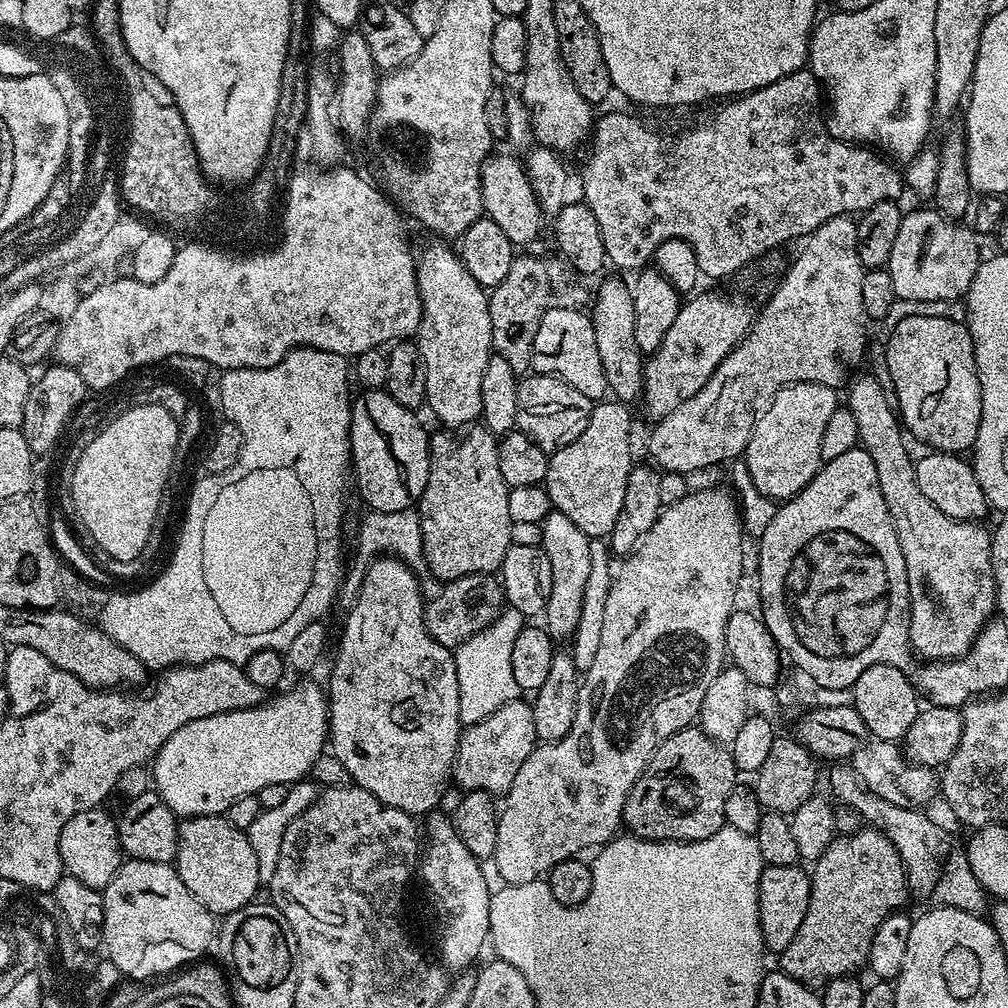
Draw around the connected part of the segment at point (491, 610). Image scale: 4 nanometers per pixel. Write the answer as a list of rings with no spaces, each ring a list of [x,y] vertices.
[[[486,572],[447,581],[441,588],[444,589],[433,600],[431,597],[424,605],[424,625],[430,634],[430,638],[434,638],[434,642],[453,650],[459,648],[462,642],[474,638],[474,634],[486,630],[486,626],[490,626],[490,622],[497,620],[506,607],[504,587],[500,585],[499,579],[495,575]]]

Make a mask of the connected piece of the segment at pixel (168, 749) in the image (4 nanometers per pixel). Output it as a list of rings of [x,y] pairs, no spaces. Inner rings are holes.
[[[300,684],[289,692],[281,691],[270,702],[258,708],[234,710],[226,714],[214,714],[210,718],[198,718],[198,722],[186,722],[182,730],[174,730],[170,738],[158,750],[150,764],[150,780],[154,790],[170,806],[177,818],[190,816],[218,816],[227,813],[230,802],[243,796],[263,793],[263,788],[275,784],[291,786],[305,779],[316,764],[320,751],[325,751],[328,735],[328,702],[323,687],[316,684]]]

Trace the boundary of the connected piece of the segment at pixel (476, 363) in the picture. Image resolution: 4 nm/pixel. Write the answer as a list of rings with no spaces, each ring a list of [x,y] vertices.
[[[432,242],[424,249],[419,249],[418,259],[416,262],[416,285],[420,291],[420,301],[422,302],[423,318],[420,320],[420,328],[414,337],[416,349],[422,354],[422,362],[426,370],[426,394],[424,399],[427,407],[432,407],[432,412],[444,424],[464,424],[463,426],[472,426],[480,420],[480,411],[482,410],[482,374],[486,371],[486,362],[494,355],[492,350],[492,331],[490,330],[490,306],[488,305],[489,293],[474,278],[470,278],[470,270],[460,261],[459,255],[447,248],[447,243]]]

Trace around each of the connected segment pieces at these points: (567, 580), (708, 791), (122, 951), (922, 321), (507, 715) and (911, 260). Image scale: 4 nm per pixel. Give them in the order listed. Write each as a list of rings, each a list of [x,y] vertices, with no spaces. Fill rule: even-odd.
[[[552,511],[542,525],[540,547],[544,549],[546,558],[550,558],[550,598],[546,602],[542,616],[546,621],[548,635],[553,638],[564,636],[572,638],[582,615],[583,595],[589,573],[594,569],[592,563],[593,541],[566,514]]]
[[[698,726],[683,728],[652,755],[638,782],[634,782],[626,798],[623,827],[643,840],[679,840],[682,844],[705,840],[725,827],[726,798],[737,783],[738,773],[731,751],[717,740],[710,739]]]
[[[125,859],[121,863],[120,868],[114,874],[114,878],[102,889],[104,897],[104,938],[102,948],[107,959],[114,962],[114,966],[118,966],[121,977],[132,980],[148,980],[163,977],[165,974],[175,973],[177,970],[183,969],[185,966],[191,965],[193,962],[199,961],[200,956],[208,948],[208,943],[214,940],[214,917],[212,913],[206,910],[206,906],[202,906],[202,902],[198,902],[198,898],[194,898],[194,894],[190,894],[190,890],[186,890],[186,885],[182,883],[182,878],[178,878],[175,867],[172,864],[163,864],[162,862],[142,862],[141,860]]]
[[[911,316],[898,322],[886,339],[884,364],[892,379],[891,391],[903,427],[912,431],[914,439],[929,444],[929,449],[967,453],[975,445],[982,418],[982,390],[967,323]]]
[[[520,698],[514,699],[494,710],[494,714],[482,722],[469,724],[461,731],[454,765],[454,780],[461,784],[461,789],[493,794],[508,791],[522,762],[526,762],[526,758],[530,758],[532,751],[538,747],[531,703],[523,704],[522,701]]]
[[[932,206],[905,211],[901,215],[898,235],[894,237],[894,247],[890,249],[886,265],[896,299],[934,302],[967,297],[982,253],[976,232],[960,224],[963,223],[942,215]]]

